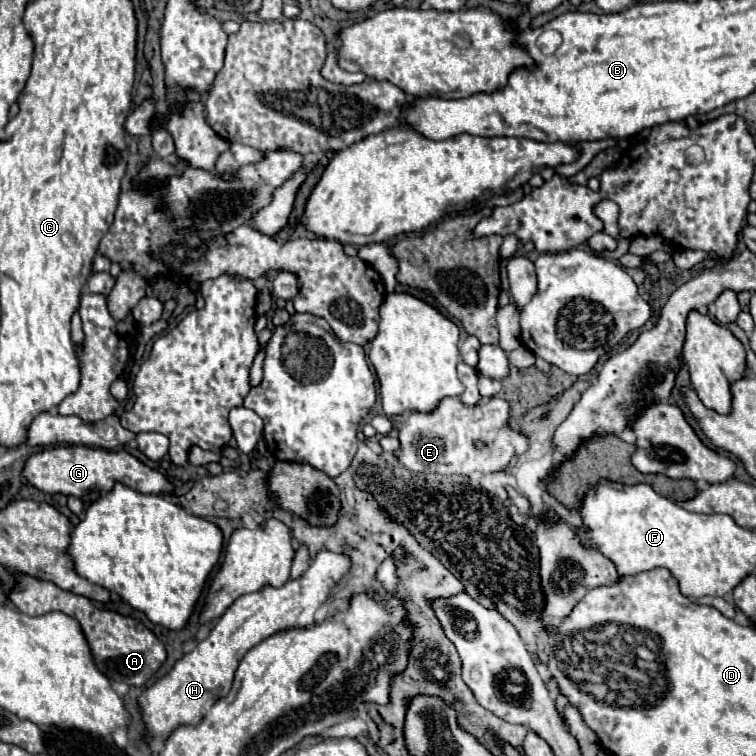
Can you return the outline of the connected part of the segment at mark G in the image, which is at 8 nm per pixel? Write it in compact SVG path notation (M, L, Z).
M54 446L50 450L38 452L30 456L24 468L24 478L40 488L42 492L62 492L64 496L86 496L92 490L106 494L114 488L116 482L134 488L144 494L172 494L174 484L158 470L146 466L140 462L136 456L130 452L112 452L112 450L102 450L102 448L90 448L90 446Z

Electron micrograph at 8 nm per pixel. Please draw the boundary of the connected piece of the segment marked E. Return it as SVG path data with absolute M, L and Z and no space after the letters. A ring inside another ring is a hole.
M498 396L476 406L466 406L460 398L446 398L438 410L430 414L412 414L402 422L398 432L402 452L398 452L396 458L416 474L490 474L504 470L514 456L528 450L526 436L508 428L508 410L508 402ZM472 440L484 440L488 446L476 450Z

